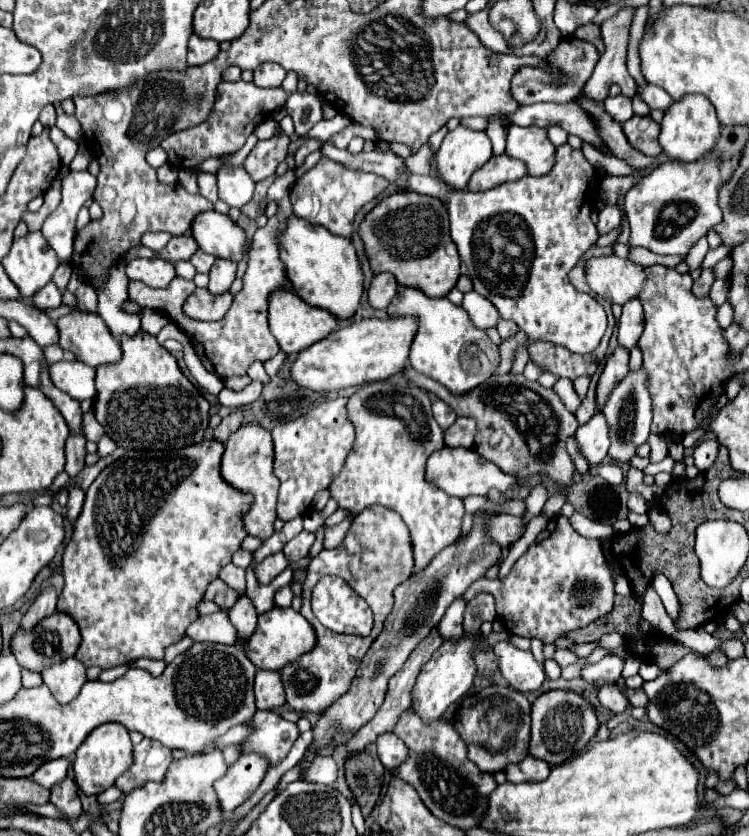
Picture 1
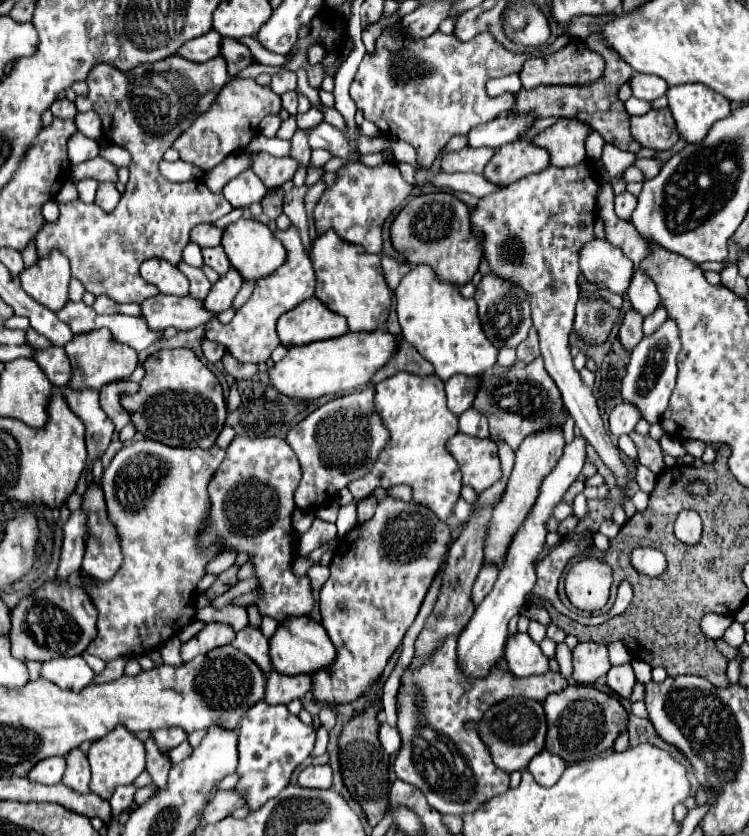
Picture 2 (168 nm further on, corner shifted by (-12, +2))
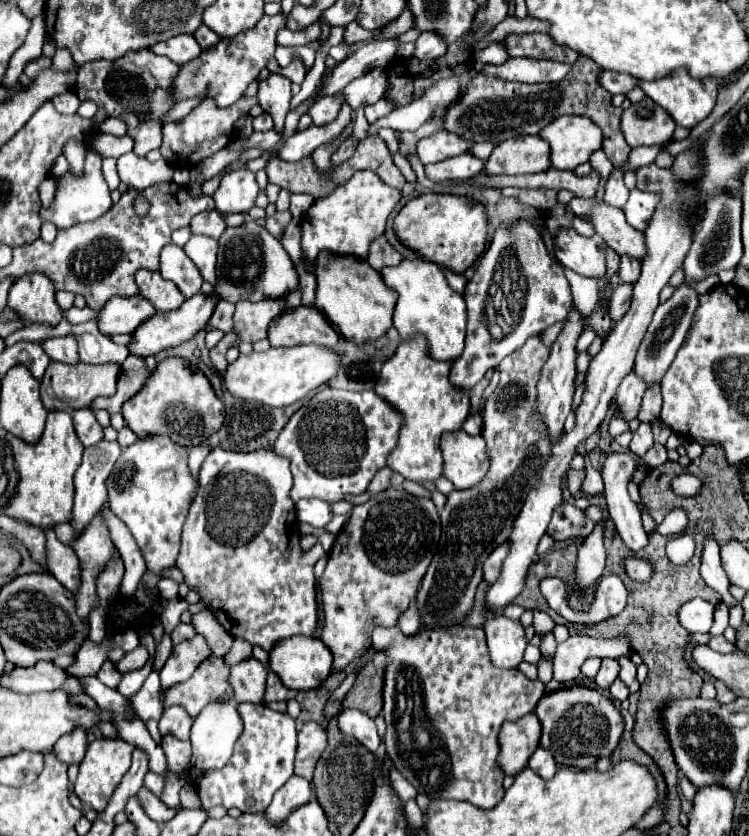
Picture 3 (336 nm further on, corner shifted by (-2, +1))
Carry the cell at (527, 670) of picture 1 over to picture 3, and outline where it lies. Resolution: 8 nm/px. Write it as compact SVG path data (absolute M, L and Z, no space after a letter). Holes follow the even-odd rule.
M496 615L484 623L484 631L492 663L500 669L516 669L528 645L522 625L504 615Z

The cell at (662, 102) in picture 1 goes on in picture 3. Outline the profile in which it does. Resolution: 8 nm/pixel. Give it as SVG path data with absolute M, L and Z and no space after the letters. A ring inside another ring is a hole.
M600 71L600 83L606 91L610 91L612 95L616 93L630 93L636 85L638 85L638 79L632 77L632 75L626 75L626 73L616 73L616 71Z

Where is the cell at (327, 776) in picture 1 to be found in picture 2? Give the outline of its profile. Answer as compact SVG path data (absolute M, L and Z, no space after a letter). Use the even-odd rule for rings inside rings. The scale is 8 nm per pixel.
M328 764L324 766L306 766L298 774L296 780L302 788L316 788L316 790L326 790L332 786L332 768Z

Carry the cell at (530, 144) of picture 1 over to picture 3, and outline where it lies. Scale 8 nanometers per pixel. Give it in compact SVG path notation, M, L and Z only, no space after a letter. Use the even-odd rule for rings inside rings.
M558 117L538 133L550 143L550 167L572 171L602 147L602 131L586 117Z

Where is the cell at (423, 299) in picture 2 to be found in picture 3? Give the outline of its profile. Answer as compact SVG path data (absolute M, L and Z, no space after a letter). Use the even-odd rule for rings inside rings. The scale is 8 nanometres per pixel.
M404 259L398 267L386 267L382 271L384 283L398 293L394 309L394 327L402 339L424 335L428 343L428 355L434 361L456 361L464 351L466 337L466 303L464 297L450 289L440 265L424 259Z

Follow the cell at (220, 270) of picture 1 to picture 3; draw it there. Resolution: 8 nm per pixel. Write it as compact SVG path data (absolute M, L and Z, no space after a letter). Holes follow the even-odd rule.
M196 293L194 297L186 299L178 309L158 313L154 319L148 319L146 323L142 323L142 327L138 327L138 331L134 331L134 339L128 345L130 353L138 355L138 357L148 357L148 355L154 355L154 353L158 353L162 349L176 347L176 345L180 345L184 341L190 341L202 327L206 327L208 319L212 317L218 303L220 303L220 297L216 293L212 293L212 295Z

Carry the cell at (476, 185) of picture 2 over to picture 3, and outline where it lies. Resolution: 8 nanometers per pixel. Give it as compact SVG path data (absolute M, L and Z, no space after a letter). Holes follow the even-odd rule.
M505 187L500 189L505 197L516 197L520 203L532 206L538 210L548 210L557 203L557 191L553 189L520 189Z

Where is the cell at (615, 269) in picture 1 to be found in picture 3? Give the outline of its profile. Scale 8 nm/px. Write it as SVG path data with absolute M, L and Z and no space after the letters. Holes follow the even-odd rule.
M564 229L556 237L558 261L578 275L602 281L606 277L606 259L594 239L578 235L574 229Z

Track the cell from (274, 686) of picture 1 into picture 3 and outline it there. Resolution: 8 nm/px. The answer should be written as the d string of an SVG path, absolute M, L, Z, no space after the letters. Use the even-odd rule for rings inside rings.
M272 671L268 673L268 681L266 681L266 693L264 693L264 703L270 701L290 701L298 695L298 691L288 689L282 685L282 681L278 679L278 675L274 675Z

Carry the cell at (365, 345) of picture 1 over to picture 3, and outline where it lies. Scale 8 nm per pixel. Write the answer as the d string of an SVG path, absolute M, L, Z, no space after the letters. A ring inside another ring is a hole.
M300 345L300 347L278 347L278 349L270 347L266 353L250 353L248 357L240 355L234 363L228 365L224 373L224 381L226 381L228 391L234 397L240 397L246 401L260 401L270 407L286 407L304 399L306 395L310 395L310 391L322 385L328 385L328 381L338 375L340 361L342 361L342 353L324 345Z

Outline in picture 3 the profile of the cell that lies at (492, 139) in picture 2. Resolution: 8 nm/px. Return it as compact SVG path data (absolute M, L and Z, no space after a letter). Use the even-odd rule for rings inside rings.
M442 129L436 135L426 137L426 139L422 139L422 143L418 143L418 157L424 165L428 165L428 163L436 163L440 159L468 153L472 145L474 145L474 141Z

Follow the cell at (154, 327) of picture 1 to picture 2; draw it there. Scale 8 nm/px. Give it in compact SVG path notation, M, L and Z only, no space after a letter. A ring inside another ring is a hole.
M98 296L94 302L98 314L134 314L140 316L140 304L116 304L108 296Z

